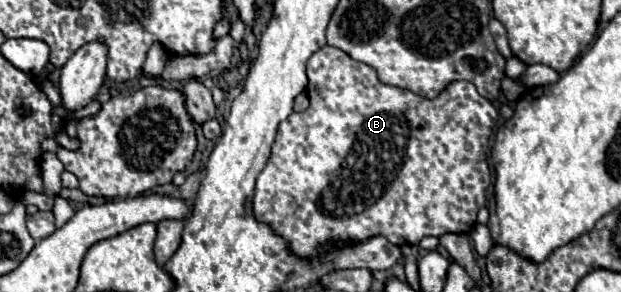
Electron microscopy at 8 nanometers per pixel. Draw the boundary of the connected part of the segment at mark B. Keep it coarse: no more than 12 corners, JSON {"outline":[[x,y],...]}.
{"outline":[[324,46],[254,216],[320,244],[464,234],[498,110]]}

